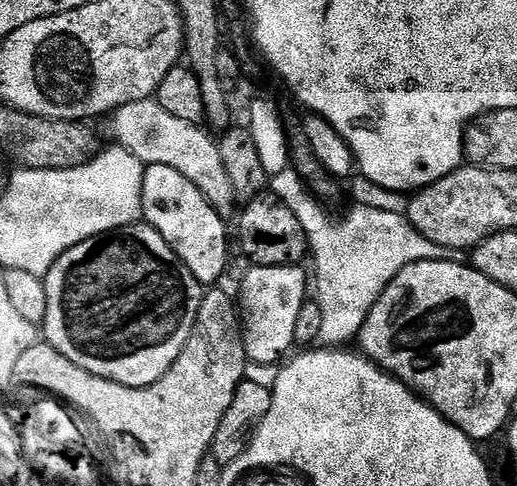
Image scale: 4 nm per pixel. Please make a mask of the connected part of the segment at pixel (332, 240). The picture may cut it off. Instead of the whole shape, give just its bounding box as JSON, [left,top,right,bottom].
[268,168,467,348]

